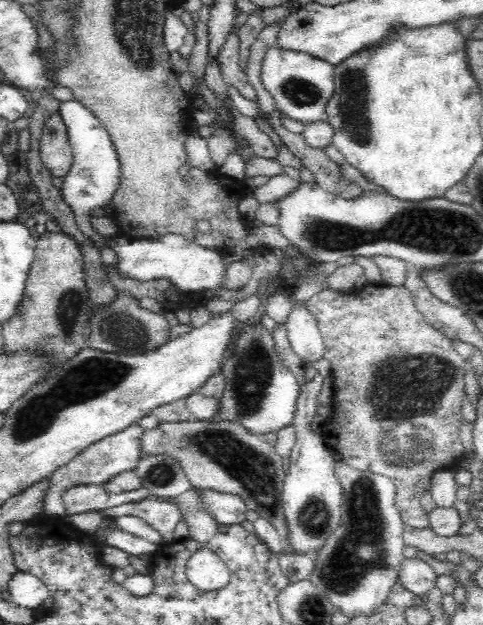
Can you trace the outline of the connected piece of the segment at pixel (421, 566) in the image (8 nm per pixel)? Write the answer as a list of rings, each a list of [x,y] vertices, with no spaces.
[[[419,557],[405,558],[398,572],[401,585],[421,597],[434,588],[436,576],[435,570]]]

